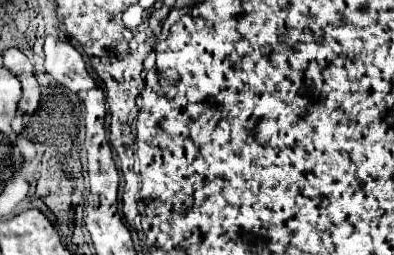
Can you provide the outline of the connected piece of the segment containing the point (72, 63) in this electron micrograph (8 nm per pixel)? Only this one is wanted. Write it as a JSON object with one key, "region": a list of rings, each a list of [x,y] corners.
{"region":[[[46,36],[44,54],[46,72],[68,90],[82,92],[96,86],[96,80],[86,70],[82,54],[70,42],[64,42],[56,36]]]}

